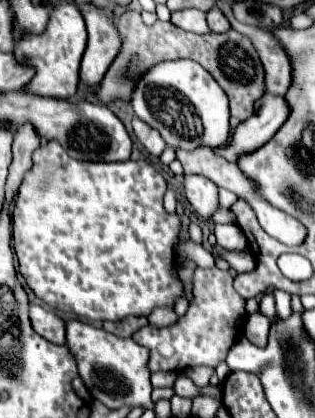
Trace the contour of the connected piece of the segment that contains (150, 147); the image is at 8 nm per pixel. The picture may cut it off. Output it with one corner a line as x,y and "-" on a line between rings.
134,118
134,120
132,120
132,126
134,126
134,134
136,134
136,138
140,140
140,144
142,144
152,156
158,158
158,156
164,152
164,148
166,148
160,132
154,130
152,126
148,126
146,122
142,122
140,118

